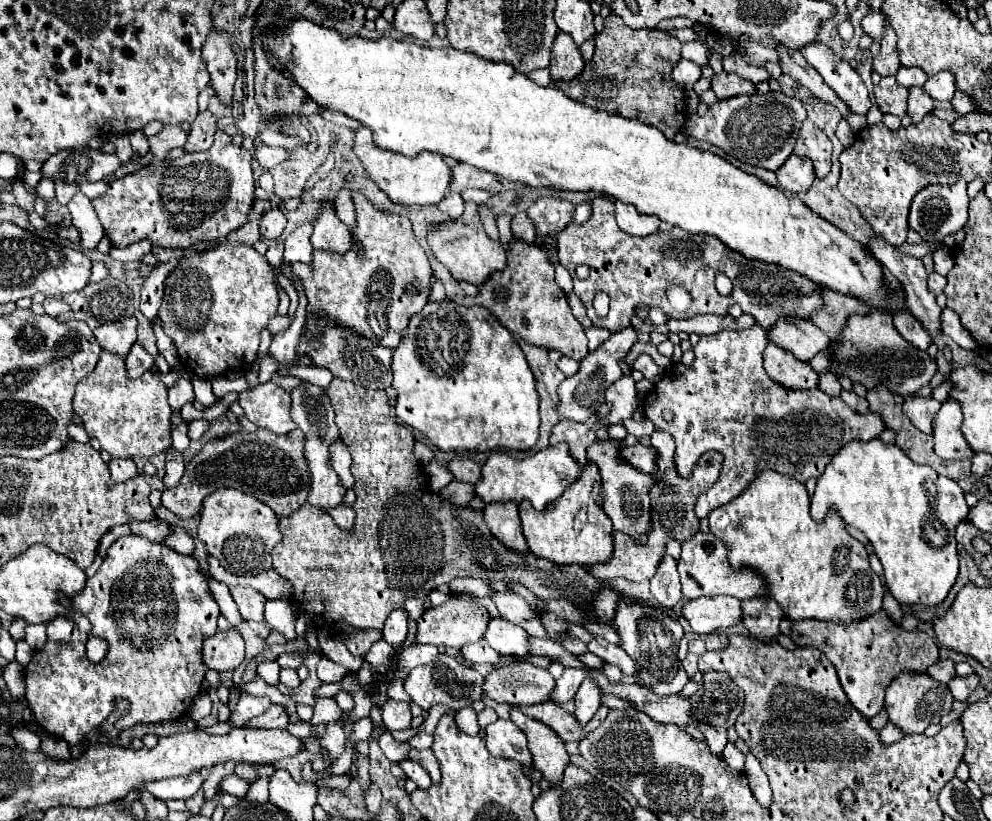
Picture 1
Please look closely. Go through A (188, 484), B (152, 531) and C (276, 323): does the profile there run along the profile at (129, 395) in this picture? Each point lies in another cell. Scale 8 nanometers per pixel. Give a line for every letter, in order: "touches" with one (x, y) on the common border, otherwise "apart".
A: apart
B: apart
C: apart

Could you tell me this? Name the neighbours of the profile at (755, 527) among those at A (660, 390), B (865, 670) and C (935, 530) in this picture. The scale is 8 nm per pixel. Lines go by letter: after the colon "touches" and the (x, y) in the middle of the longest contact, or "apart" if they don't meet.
A: touches (752, 481)
B: touches (837, 623)
C: touches (826, 517)

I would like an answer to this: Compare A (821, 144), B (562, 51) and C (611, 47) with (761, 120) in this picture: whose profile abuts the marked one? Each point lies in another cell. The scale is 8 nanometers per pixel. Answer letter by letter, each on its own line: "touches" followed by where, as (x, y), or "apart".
A: touches (797, 136)
B: apart
C: touches (685, 122)

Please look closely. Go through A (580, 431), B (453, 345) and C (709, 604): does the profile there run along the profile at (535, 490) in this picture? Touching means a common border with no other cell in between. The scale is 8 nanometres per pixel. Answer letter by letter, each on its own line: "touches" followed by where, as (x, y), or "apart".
A: touches (568, 452)
B: touches (501, 450)
C: apart

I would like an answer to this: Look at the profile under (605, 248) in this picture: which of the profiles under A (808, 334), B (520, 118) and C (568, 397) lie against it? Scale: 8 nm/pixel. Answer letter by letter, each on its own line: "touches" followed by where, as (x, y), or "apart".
A: touches (787, 315)
B: touches (749, 258)
C: touches (620, 329)

